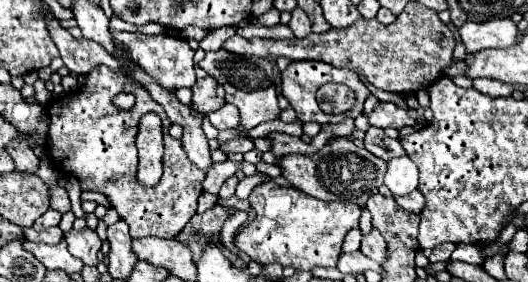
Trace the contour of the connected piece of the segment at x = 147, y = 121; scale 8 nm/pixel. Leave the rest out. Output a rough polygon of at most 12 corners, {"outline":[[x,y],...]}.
{"outline":[[141,118],[137,182],[157,186],[163,174],[162,122]]}

